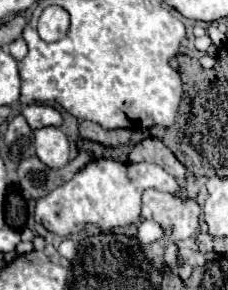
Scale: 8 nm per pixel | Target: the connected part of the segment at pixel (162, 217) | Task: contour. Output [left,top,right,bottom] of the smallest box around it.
[143,190,201,270]

